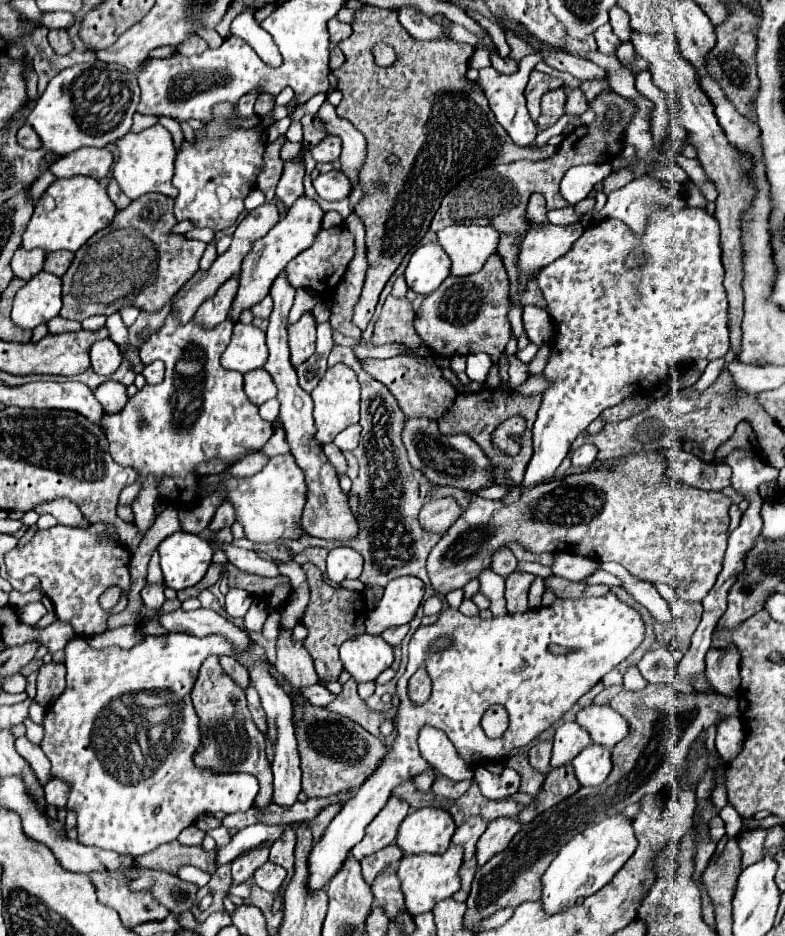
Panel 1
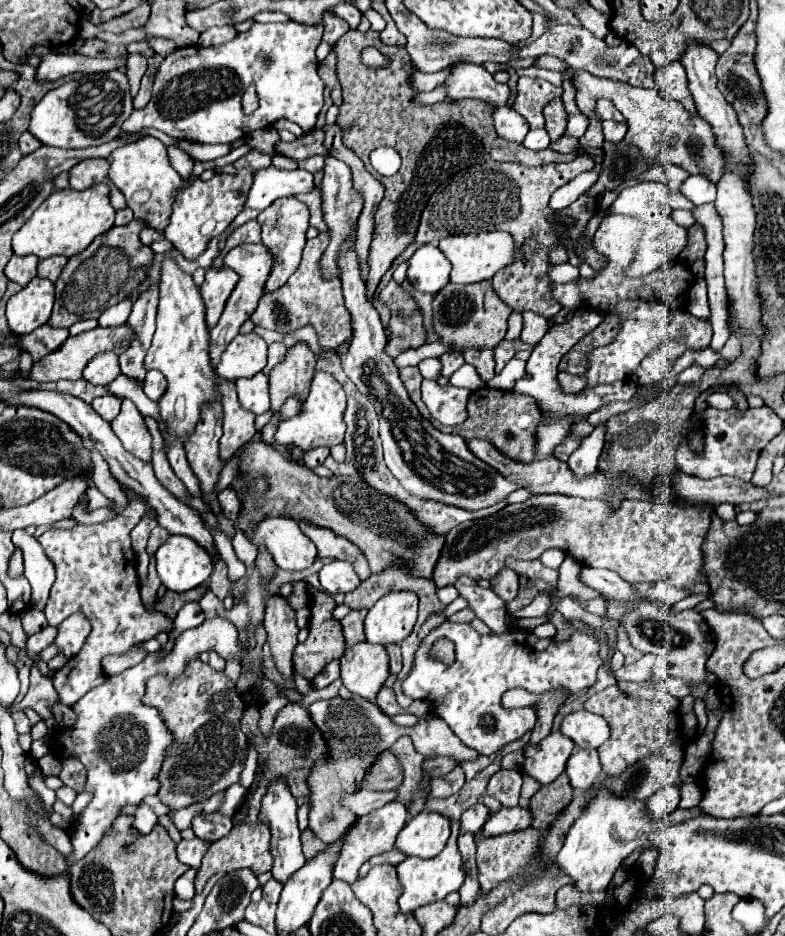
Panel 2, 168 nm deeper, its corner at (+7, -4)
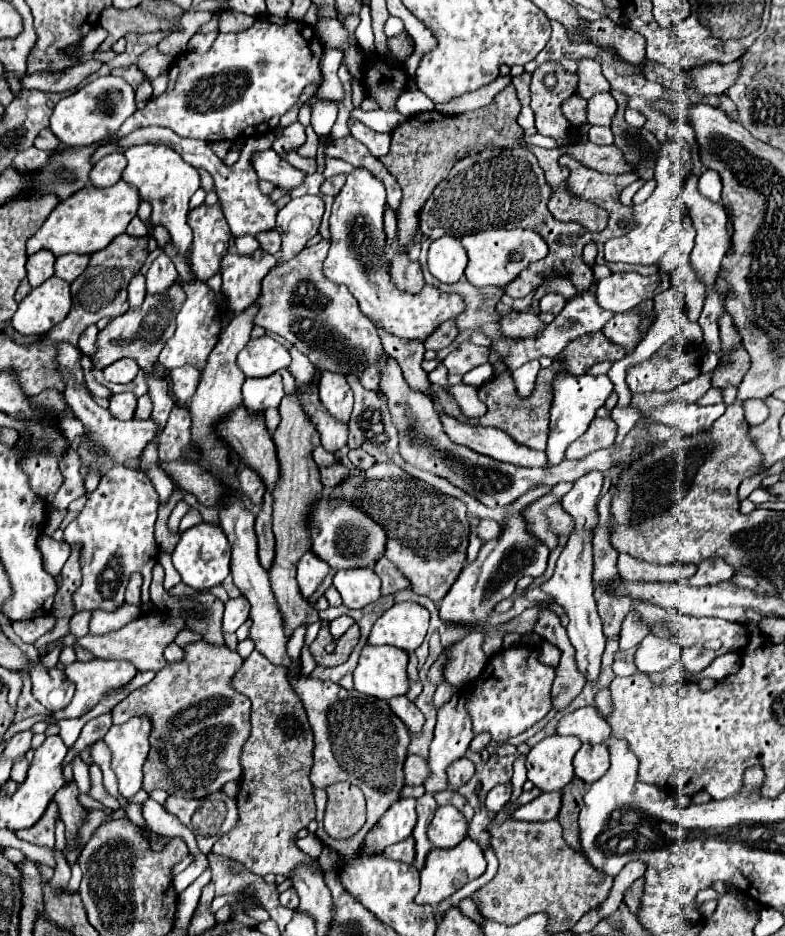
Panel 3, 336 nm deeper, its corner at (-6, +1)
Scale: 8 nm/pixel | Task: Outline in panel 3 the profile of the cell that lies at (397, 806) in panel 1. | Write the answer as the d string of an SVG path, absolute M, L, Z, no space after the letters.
M401 798L383 814L375 830L369 832L365 848L369 852L383 852L389 844L409 838L415 824L417 824L415 798Z

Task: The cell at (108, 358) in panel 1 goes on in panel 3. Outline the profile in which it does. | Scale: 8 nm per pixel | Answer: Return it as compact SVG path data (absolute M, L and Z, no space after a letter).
M117 360L115 364L103 368L103 374L105 374L105 380L107 382L117 382L117 384L129 384L139 372L139 366L135 360Z

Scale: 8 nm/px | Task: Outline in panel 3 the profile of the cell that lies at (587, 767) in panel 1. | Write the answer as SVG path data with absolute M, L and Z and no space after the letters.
M583 744L573 758L575 776L593 784L609 770L609 750L605 744Z

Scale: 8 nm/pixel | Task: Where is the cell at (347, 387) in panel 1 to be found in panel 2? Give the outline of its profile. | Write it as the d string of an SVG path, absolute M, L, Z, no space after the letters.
M316 373L312 379L310 393L302 405L302 411L288 419L282 421L276 429L276 447L282 448L284 445L298 445L300 449L316 449L320 445L332 447L344 441L344 409L346 409L346 393L342 385L330 375L330 373Z

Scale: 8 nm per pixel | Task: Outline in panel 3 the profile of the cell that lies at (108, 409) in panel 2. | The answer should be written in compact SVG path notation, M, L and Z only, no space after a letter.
M123 392L123 394L115 394L109 398L109 410L115 418L119 420L131 420L135 414L135 406L137 406L137 396L133 392Z

